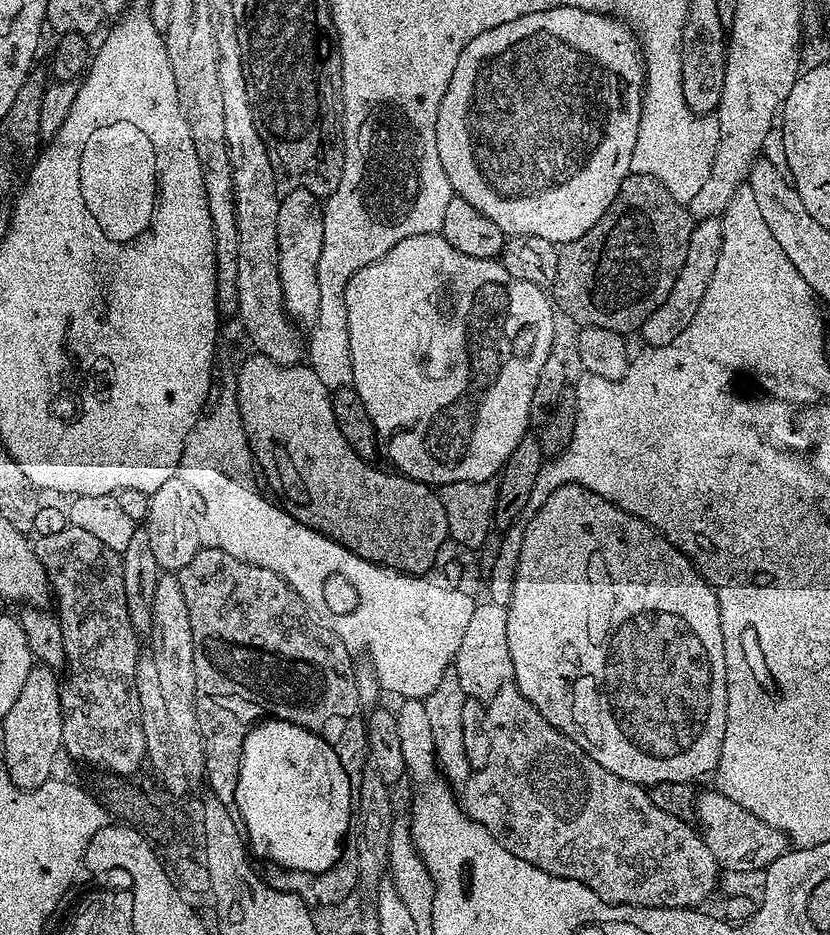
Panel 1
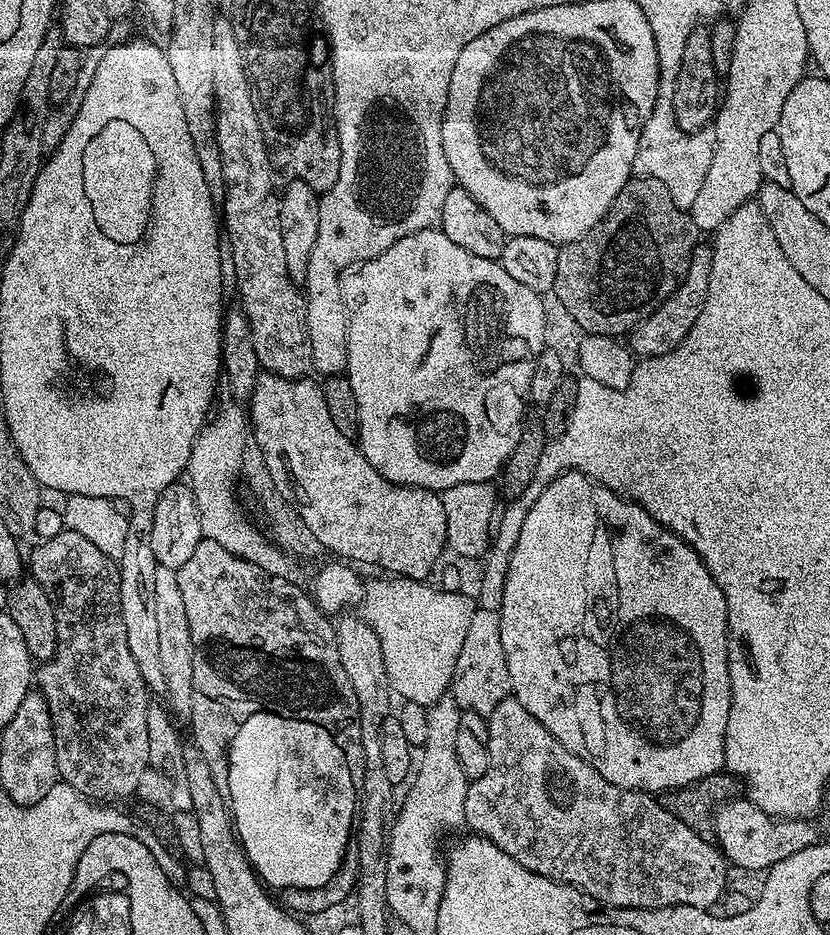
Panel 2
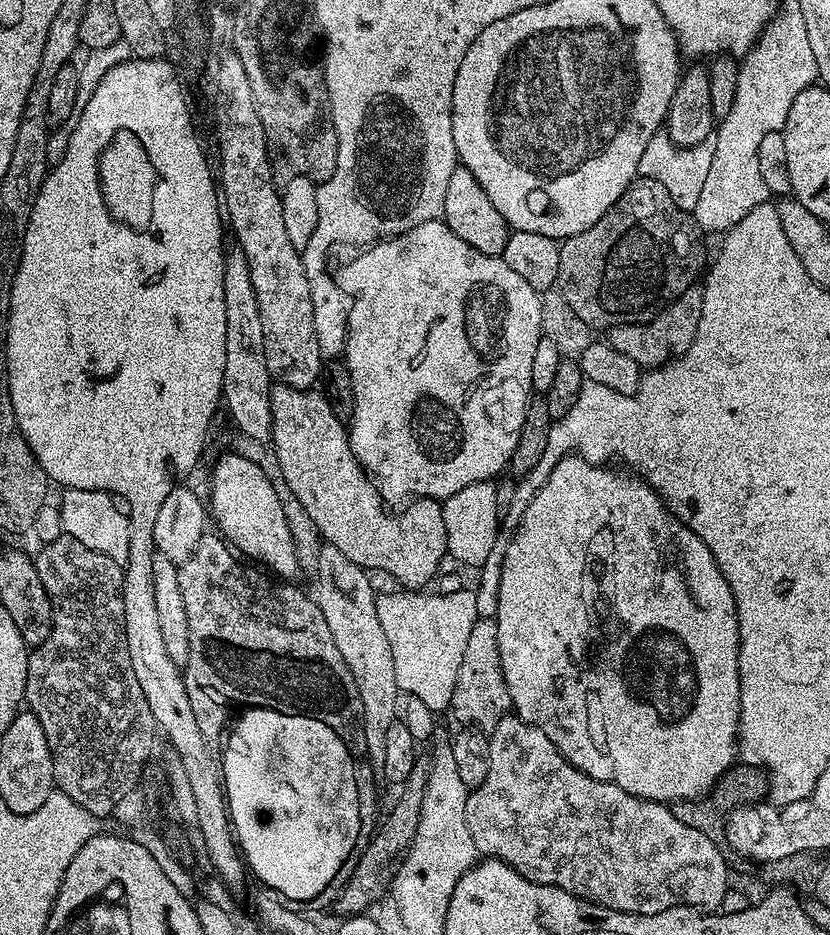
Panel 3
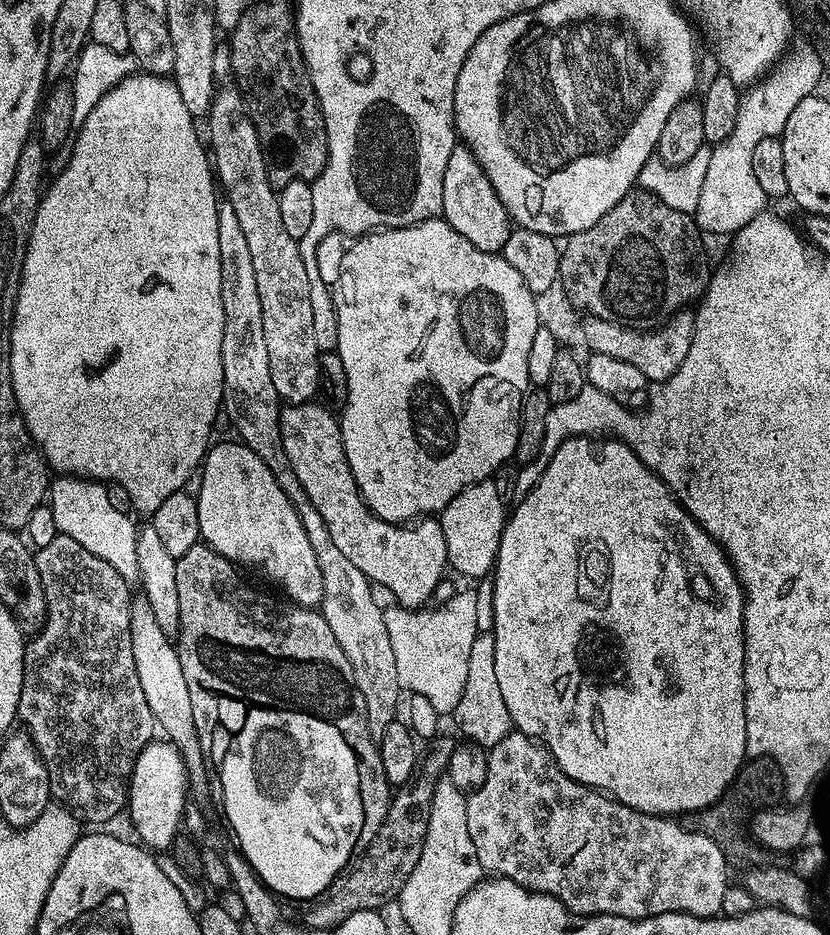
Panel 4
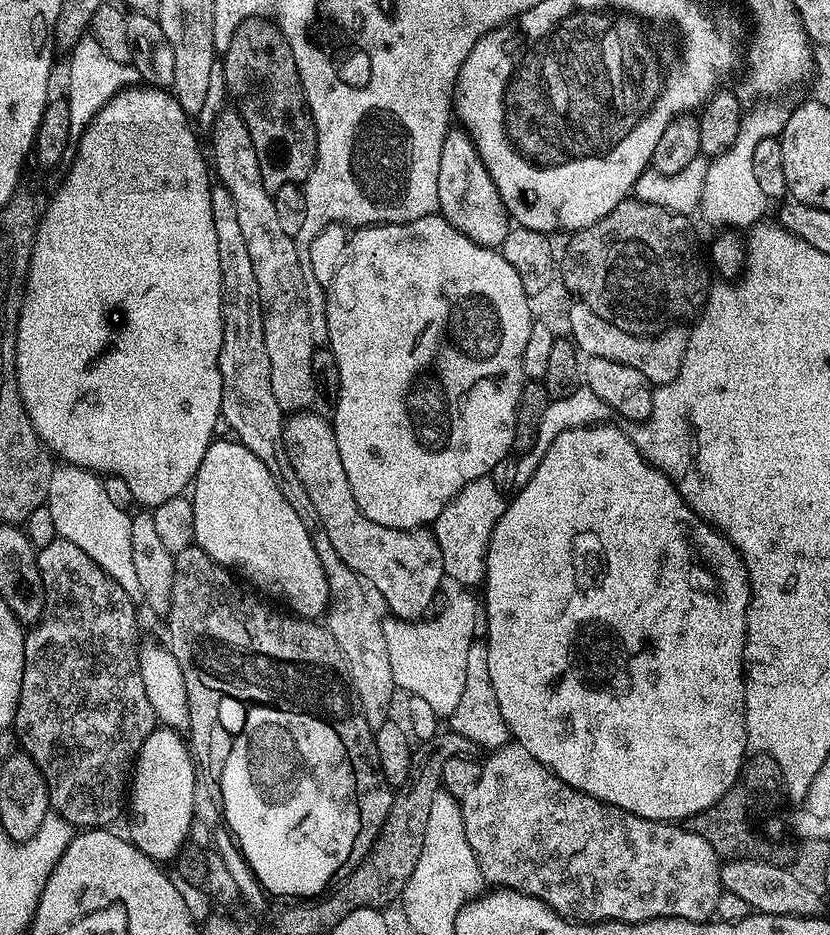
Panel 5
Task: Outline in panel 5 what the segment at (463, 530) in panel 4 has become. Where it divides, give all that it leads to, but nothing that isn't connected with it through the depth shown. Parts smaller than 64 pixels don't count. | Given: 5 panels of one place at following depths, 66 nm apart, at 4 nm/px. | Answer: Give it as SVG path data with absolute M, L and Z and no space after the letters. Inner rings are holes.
M487 475L462 486L446 510L438 514L434 535L438 550L442 550L442 566L449 581L452 579L456 584L483 585L490 534L494 534L494 526L498 526L498 518L502 518L507 505L506 493L495 485L491 475Z

